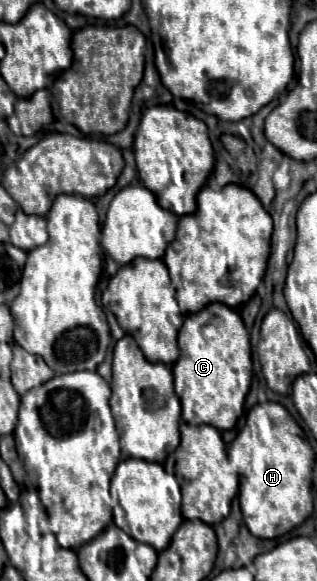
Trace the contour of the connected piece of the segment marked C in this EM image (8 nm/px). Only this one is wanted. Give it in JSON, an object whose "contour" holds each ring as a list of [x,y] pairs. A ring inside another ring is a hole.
{"contour":[[[218,302],[198,314],[190,314],[178,332],[178,346],[180,358],[172,366],[172,374],[182,420],[192,426],[210,424],[218,430],[234,428],[244,414],[244,398],[252,378],[250,338],[240,314]]]}

